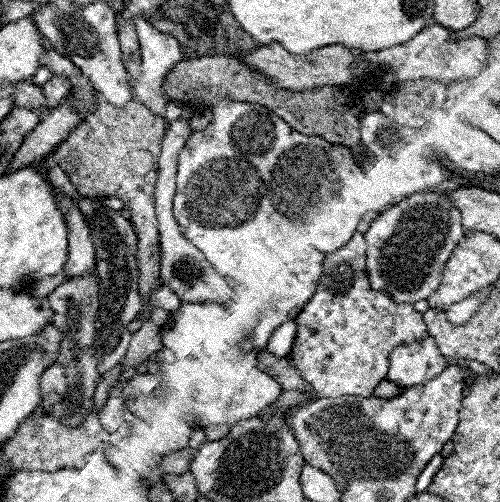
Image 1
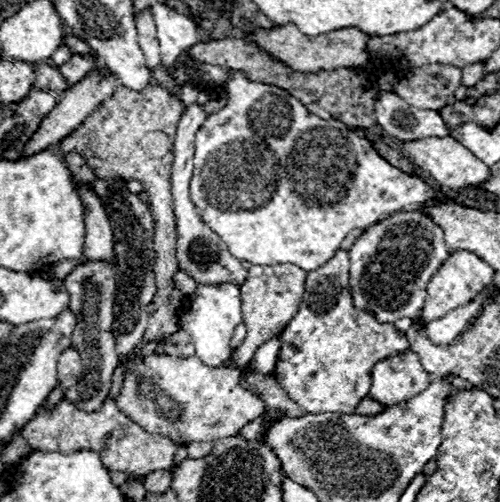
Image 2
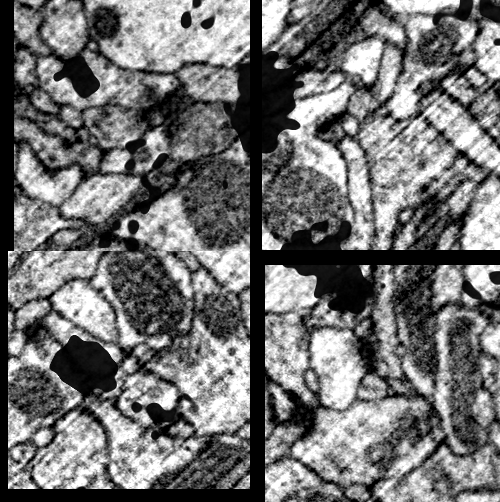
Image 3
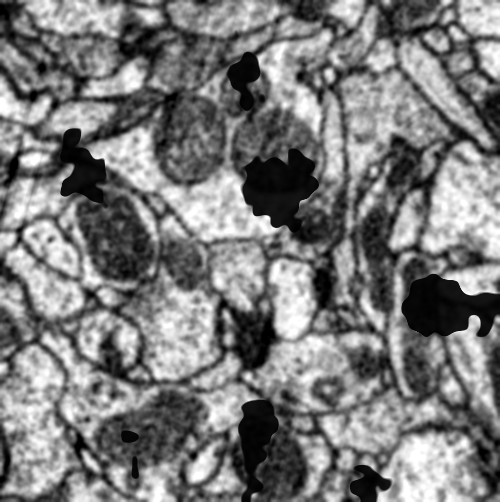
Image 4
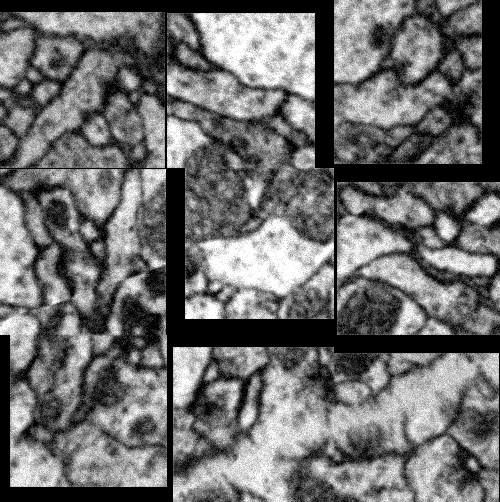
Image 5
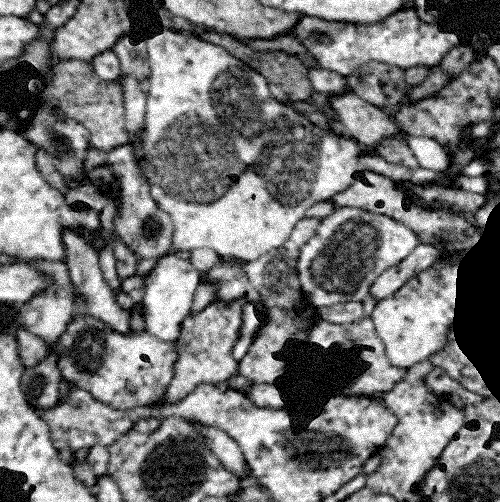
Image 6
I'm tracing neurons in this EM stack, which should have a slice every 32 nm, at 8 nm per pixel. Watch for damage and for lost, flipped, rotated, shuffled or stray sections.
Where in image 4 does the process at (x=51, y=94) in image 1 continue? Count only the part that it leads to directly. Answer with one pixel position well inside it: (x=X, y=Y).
(x=434, y=38)

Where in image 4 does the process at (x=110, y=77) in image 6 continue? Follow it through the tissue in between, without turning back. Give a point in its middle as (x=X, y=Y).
(x=381, y=59)

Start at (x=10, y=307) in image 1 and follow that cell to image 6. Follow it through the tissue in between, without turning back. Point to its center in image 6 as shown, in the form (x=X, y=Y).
(x=13, y=284)

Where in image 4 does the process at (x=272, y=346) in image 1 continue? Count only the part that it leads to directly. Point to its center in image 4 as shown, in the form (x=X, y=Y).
(x=230, y=331)

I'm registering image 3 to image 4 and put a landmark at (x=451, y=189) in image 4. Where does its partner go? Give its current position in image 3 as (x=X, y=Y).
(x=482, y=230)

